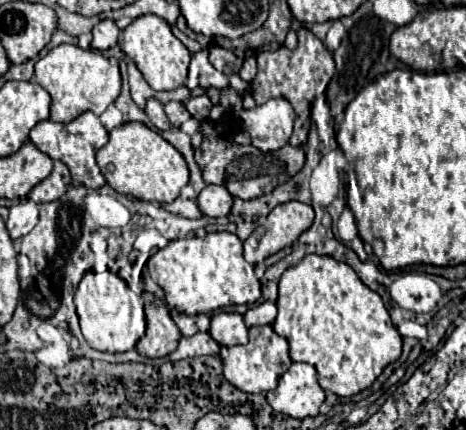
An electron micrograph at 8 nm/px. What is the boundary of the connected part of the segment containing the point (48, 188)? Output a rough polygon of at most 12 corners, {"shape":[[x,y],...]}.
{"shape":[[55,160],[53,172],[31,190],[35,202],[53,202],[71,184],[69,168]]}

